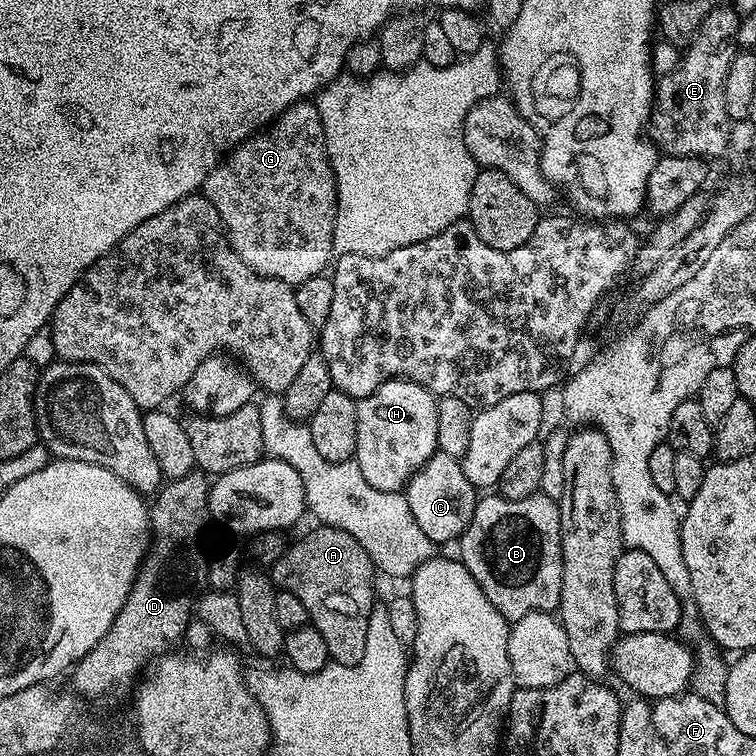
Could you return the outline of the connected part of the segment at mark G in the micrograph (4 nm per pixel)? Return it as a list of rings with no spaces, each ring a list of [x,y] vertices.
[[[311,99],[298,101],[297,104],[290,106],[278,119],[273,120],[271,124],[257,132],[256,135],[250,136],[247,140],[243,140],[241,144],[236,145],[217,164],[216,169],[208,175],[202,189],[202,195],[212,203],[214,210],[218,210],[218,218],[225,236],[228,237],[230,247],[236,251],[238,258],[242,258],[242,262],[246,262],[246,266],[250,266],[250,270],[254,270],[259,276],[269,276],[275,280],[281,280],[295,286],[306,282],[306,278],[321,275],[329,267],[330,261],[334,256],[332,239],[334,238],[334,222],[336,221],[336,179],[326,154],[324,135],[322,134],[322,118]]]

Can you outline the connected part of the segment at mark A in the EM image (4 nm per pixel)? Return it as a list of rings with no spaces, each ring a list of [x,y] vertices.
[[[316,526],[301,540],[293,539],[284,556],[270,565],[270,575],[277,589],[295,594],[302,606],[306,606],[312,627],[326,638],[329,657],[335,663],[354,666],[362,662],[366,654],[368,619],[374,603],[374,569],[366,550],[362,550],[346,530]]]

